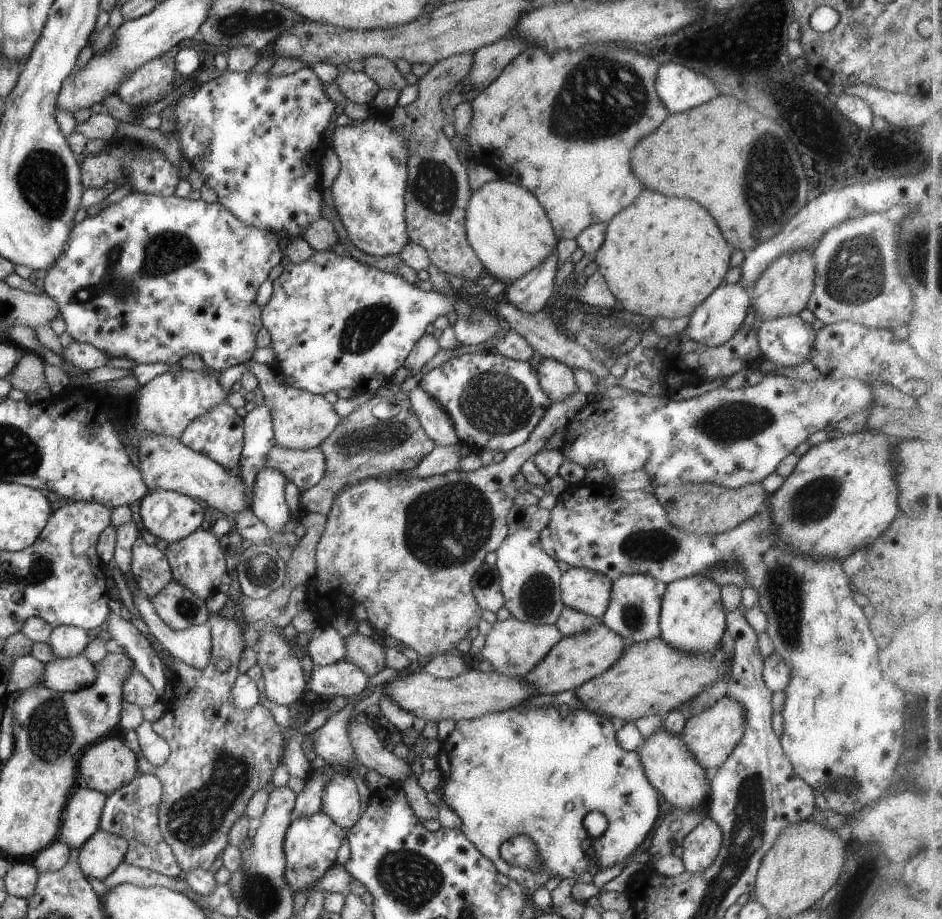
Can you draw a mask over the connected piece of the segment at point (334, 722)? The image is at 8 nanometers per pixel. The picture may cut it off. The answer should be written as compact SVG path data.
M364 694L351 696L348 706L325 722L314 732L314 750L330 765L346 765L349 775L355 780L363 806L372 793L363 775L363 769L357 762L357 756L347 733L350 712L359 703Z

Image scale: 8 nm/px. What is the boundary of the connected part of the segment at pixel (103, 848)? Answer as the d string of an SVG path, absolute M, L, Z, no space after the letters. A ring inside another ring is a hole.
M99 828L80 848L78 864L82 872L102 880L125 860L129 844L123 836Z

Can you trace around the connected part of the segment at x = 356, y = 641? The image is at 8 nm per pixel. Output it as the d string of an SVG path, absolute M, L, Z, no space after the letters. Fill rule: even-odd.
M353 632L345 638L345 647L344 660L353 662L370 677L386 667L385 647L370 637Z

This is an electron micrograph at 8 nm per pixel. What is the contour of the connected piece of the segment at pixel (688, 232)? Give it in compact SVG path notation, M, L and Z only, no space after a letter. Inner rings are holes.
M644 190L626 210L607 222L606 238L598 249L595 261L597 270L604 276L620 307L648 318L672 319L691 316L698 305L724 283L733 251L714 218L698 202L686 198L666 198Z

